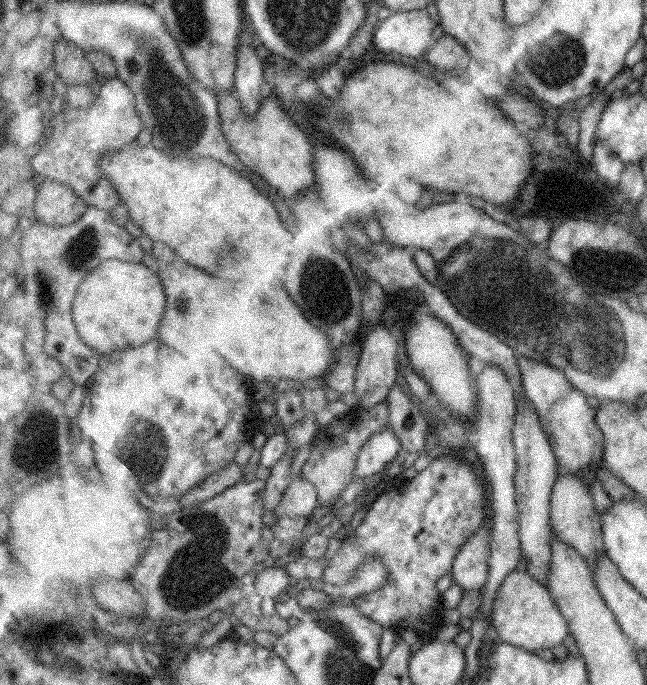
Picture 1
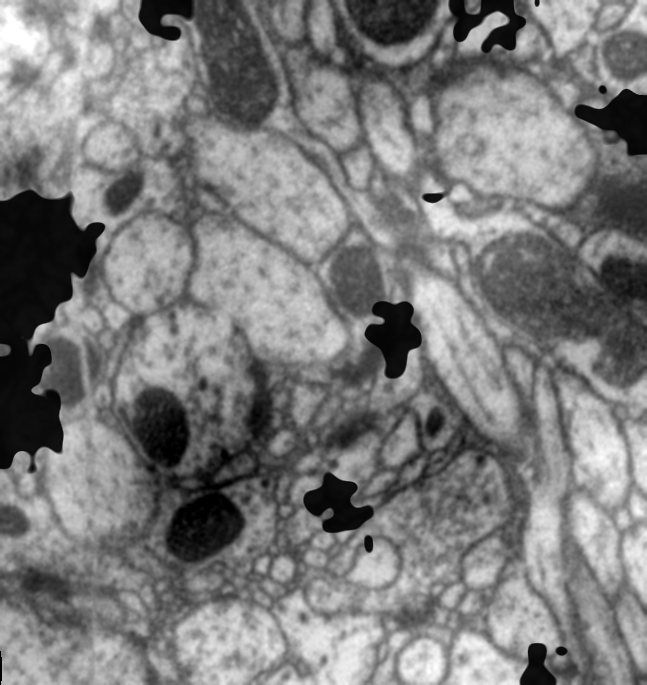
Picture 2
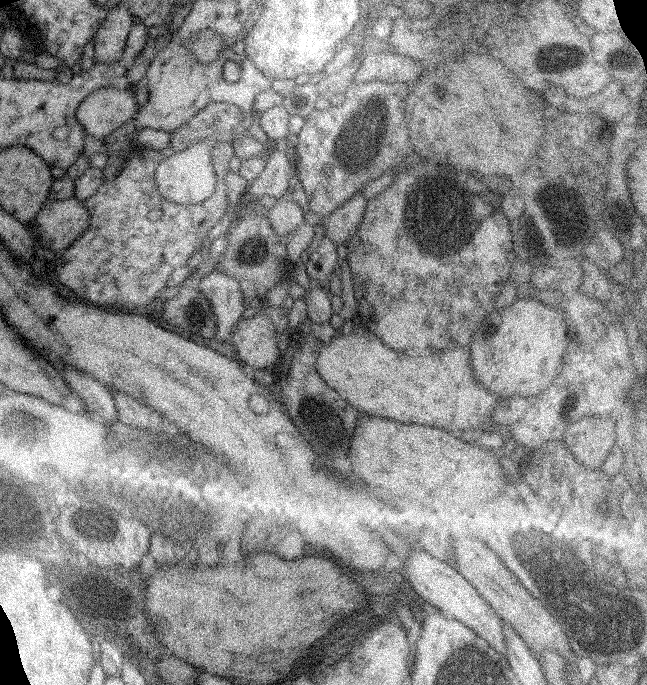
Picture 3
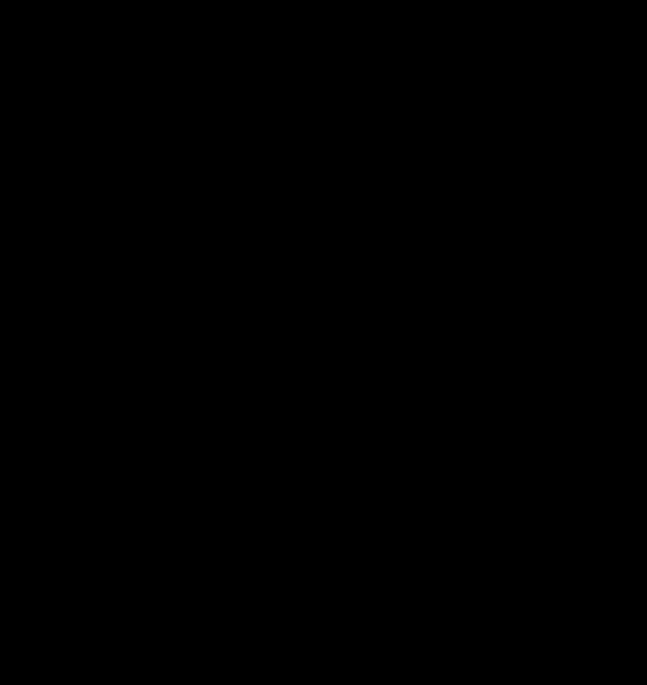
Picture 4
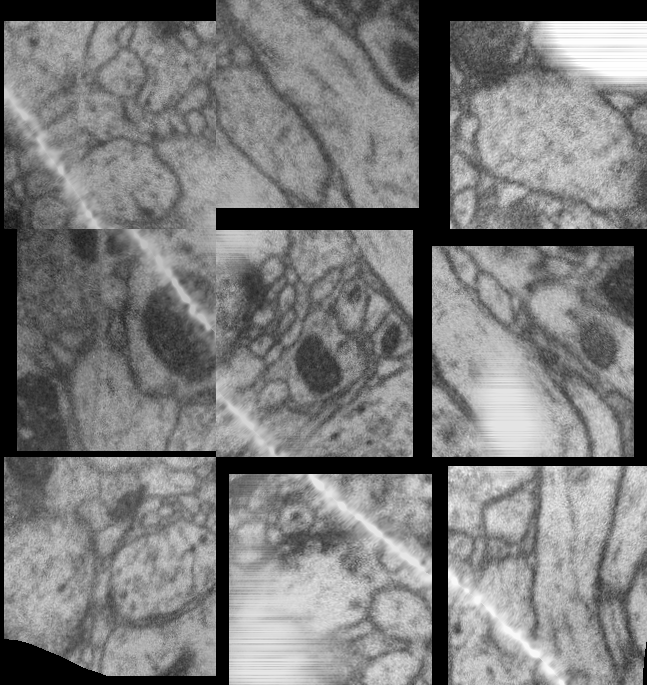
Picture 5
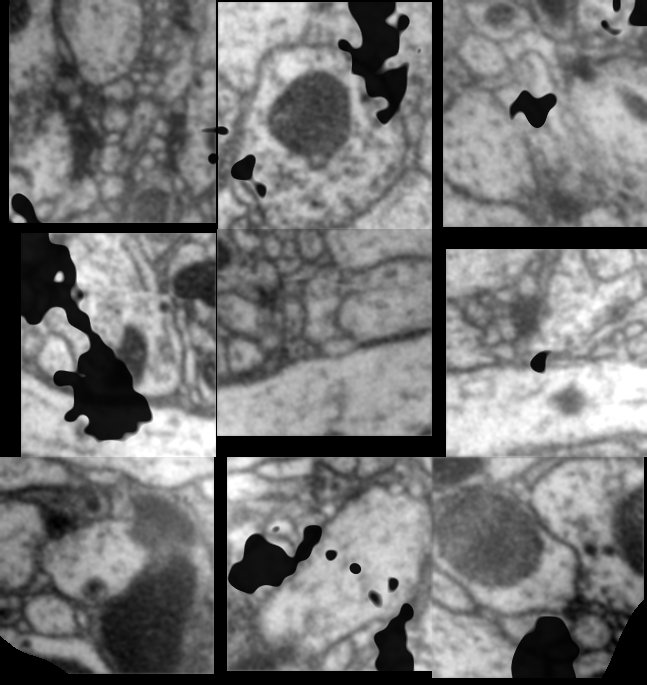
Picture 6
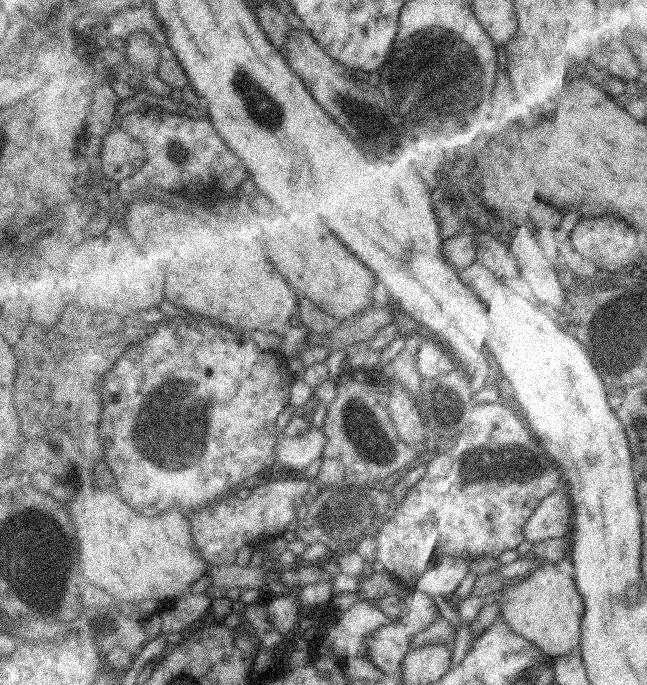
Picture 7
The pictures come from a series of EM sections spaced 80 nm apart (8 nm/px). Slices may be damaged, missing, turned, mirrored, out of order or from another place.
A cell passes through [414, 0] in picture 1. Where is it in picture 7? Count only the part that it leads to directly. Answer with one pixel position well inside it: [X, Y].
[497, 13]

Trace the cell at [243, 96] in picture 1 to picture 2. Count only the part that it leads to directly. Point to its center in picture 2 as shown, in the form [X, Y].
[325, 30]

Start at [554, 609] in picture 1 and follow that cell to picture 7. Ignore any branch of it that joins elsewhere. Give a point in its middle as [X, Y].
[547, 608]

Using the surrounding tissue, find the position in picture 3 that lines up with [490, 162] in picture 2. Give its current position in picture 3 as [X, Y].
[272, 595]

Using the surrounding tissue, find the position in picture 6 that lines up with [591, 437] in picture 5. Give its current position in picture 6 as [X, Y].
[80, 467]

